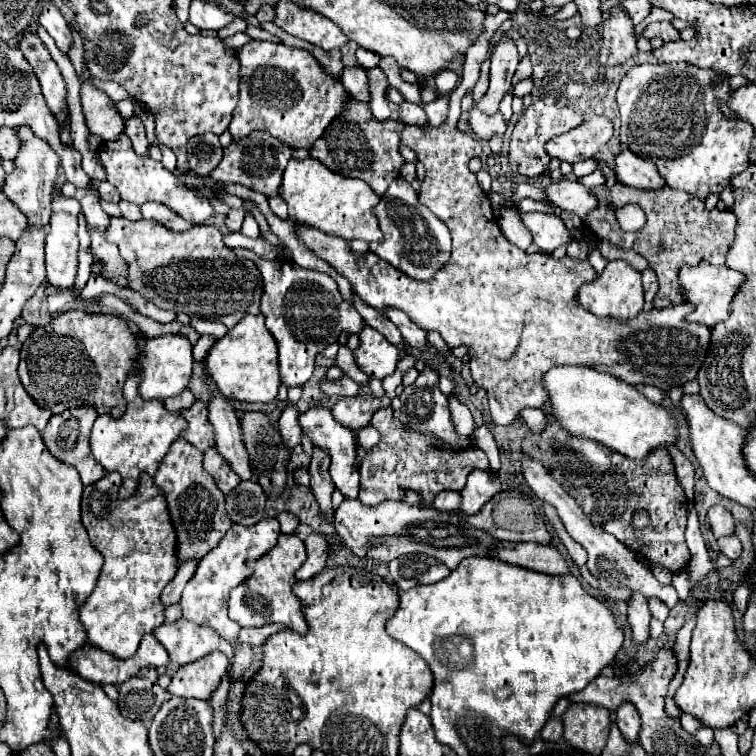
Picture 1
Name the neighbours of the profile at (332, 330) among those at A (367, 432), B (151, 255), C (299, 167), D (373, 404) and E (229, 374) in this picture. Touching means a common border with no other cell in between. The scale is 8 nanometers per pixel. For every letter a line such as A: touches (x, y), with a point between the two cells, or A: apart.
A: apart
B: touches (259, 273)
C: apart
D: apart
E: touches (276, 345)

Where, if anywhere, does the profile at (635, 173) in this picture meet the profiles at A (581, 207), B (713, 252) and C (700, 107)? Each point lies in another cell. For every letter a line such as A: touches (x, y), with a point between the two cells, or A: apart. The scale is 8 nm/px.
A: apart
B: touches (640, 188)
C: touches (649, 161)

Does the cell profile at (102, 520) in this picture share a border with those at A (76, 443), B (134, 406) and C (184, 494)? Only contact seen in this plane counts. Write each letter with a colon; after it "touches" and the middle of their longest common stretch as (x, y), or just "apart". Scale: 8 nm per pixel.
A: touches (94, 481)
B: touches (122, 481)
C: touches (170, 517)

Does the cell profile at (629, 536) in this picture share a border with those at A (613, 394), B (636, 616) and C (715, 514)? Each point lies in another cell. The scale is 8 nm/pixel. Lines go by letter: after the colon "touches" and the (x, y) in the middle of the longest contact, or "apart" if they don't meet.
A: touches (602, 443)
B: apart
C: apart

